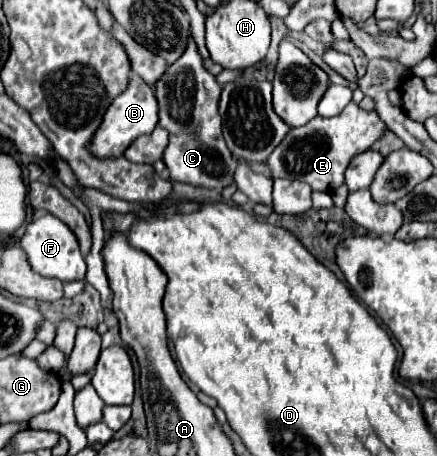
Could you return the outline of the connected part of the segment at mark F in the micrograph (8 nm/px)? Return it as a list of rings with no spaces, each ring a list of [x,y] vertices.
[[[46,214],[26,226],[20,246],[26,252],[28,264],[32,266],[32,270],[36,274],[42,274],[46,278],[58,278],[62,282],[84,280],[84,276],[86,276],[86,262],[80,252],[80,246],[76,242],[76,236],[72,234],[72,230],[68,230],[68,226],[64,226],[64,222],[60,222],[58,218],[50,218],[50,214]]]

